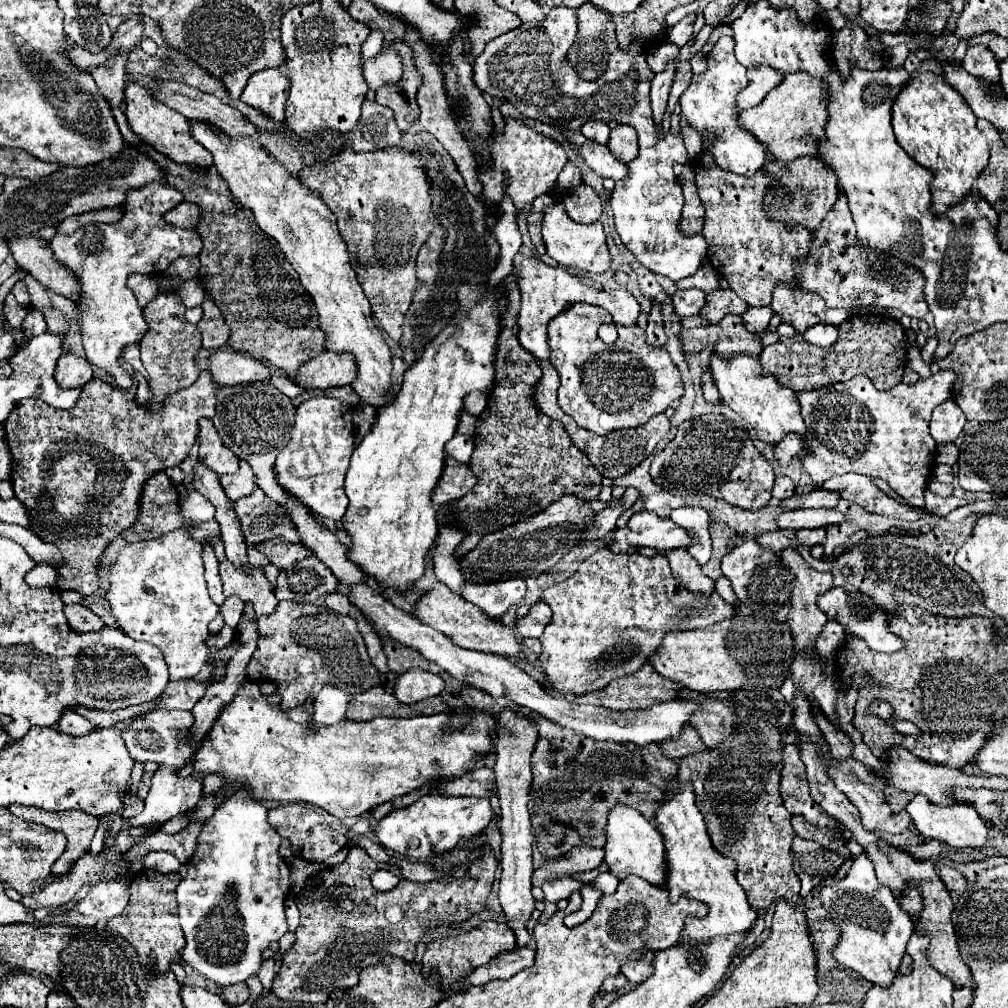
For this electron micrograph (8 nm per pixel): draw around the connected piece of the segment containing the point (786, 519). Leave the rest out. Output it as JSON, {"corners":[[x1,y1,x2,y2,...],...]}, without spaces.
{"corners":[[798,508,798,510,784,510,782,514,778,514,776,524,782,532,788,532,788,530,796,532,800,528,820,528,820,526,828,526,828,524,838,524,842,520,844,520,844,516,838,514,836,510]]}

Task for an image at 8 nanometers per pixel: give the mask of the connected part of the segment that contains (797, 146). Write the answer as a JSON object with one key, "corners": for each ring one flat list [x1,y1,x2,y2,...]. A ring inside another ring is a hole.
{"corners":[[792,72,784,82,770,90,768,96,754,108,742,110,740,126,768,144,770,154,780,162,790,162,800,156,816,156,820,140,824,140,824,124,828,122,828,82,810,76,808,72]]}

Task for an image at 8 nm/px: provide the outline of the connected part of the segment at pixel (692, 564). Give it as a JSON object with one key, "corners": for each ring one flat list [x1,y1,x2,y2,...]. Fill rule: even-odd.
{"corners":[[686,548,668,550,666,558,670,562,672,576,676,578,680,588,704,596,710,596,714,592,714,580,700,570,700,564,688,554]]}

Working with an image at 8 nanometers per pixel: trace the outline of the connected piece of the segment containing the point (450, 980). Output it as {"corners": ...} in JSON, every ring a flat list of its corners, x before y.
{"corners":[[486,920,456,936,438,938,438,940,432,940,430,944,426,944,422,966,424,966,424,970,436,970,440,974,440,984,444,990,458,992,458,980,464,974,472,972,476,966,488,964,500,952,514,950,514,946,516,946,516,936,514,936,512,928,508,928,504,922,500,924,494,920]]}

